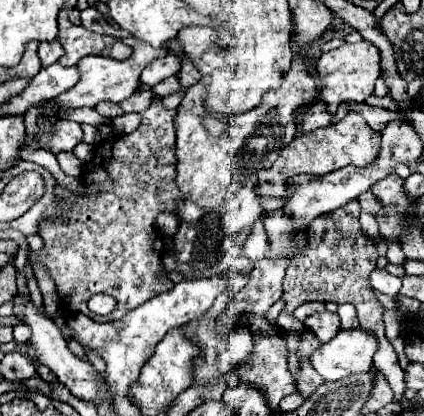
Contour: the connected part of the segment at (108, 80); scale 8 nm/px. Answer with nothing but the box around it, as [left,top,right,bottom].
[43,37,167,115]

